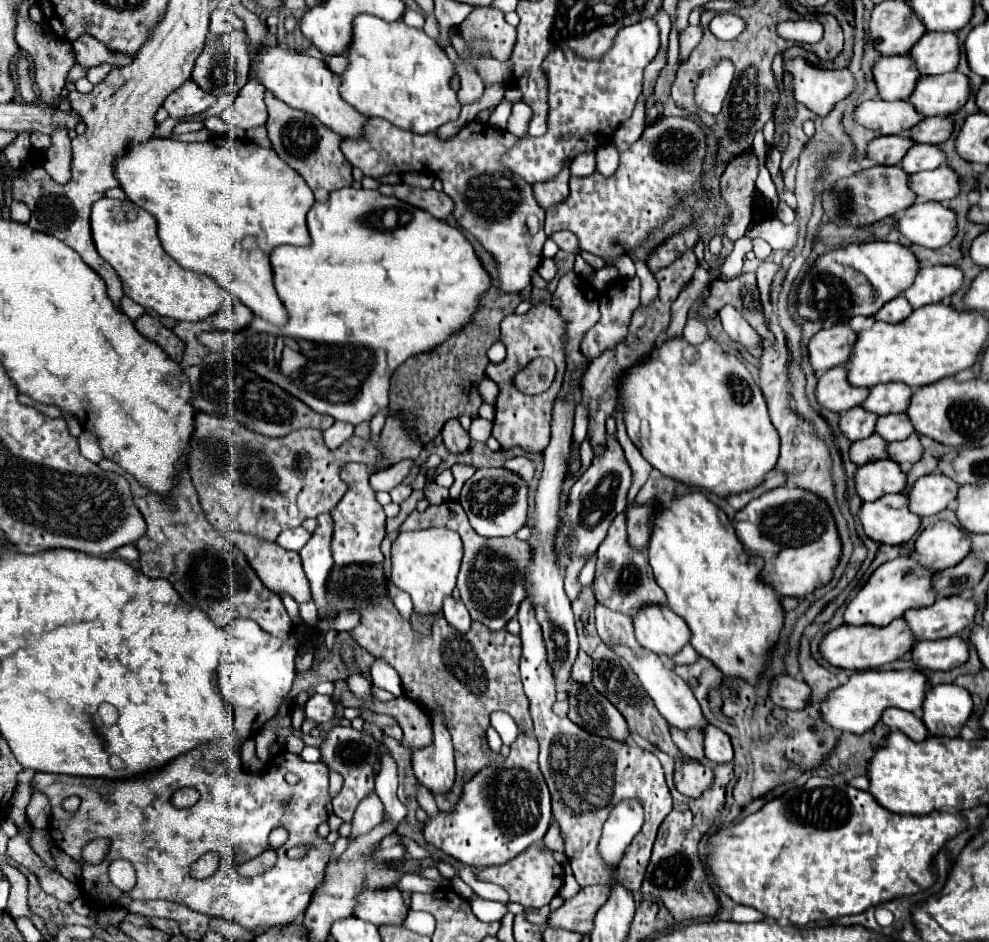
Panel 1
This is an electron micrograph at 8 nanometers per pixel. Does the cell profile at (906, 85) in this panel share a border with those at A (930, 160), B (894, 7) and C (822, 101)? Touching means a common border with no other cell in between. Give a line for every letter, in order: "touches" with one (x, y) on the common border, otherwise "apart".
A: apart
B: touches (894, 55)
C: apart

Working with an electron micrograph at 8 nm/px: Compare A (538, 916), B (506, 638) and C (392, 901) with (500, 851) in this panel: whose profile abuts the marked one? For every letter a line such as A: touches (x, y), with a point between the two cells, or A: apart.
A: apart
B: touches (466, 781)
C: apart

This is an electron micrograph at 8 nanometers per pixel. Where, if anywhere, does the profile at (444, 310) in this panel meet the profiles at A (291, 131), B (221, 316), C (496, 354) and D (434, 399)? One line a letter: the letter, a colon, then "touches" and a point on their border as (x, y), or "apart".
A: touches (331, 192)
B: touches (234, 331)
C: apart
D: touches (432, 349)

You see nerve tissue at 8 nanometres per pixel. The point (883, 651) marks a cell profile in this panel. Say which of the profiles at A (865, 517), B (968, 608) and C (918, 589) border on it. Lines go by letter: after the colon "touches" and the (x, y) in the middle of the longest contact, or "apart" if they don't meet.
A: apart
B: touches (909, 629)
C: touches (873, 624)

